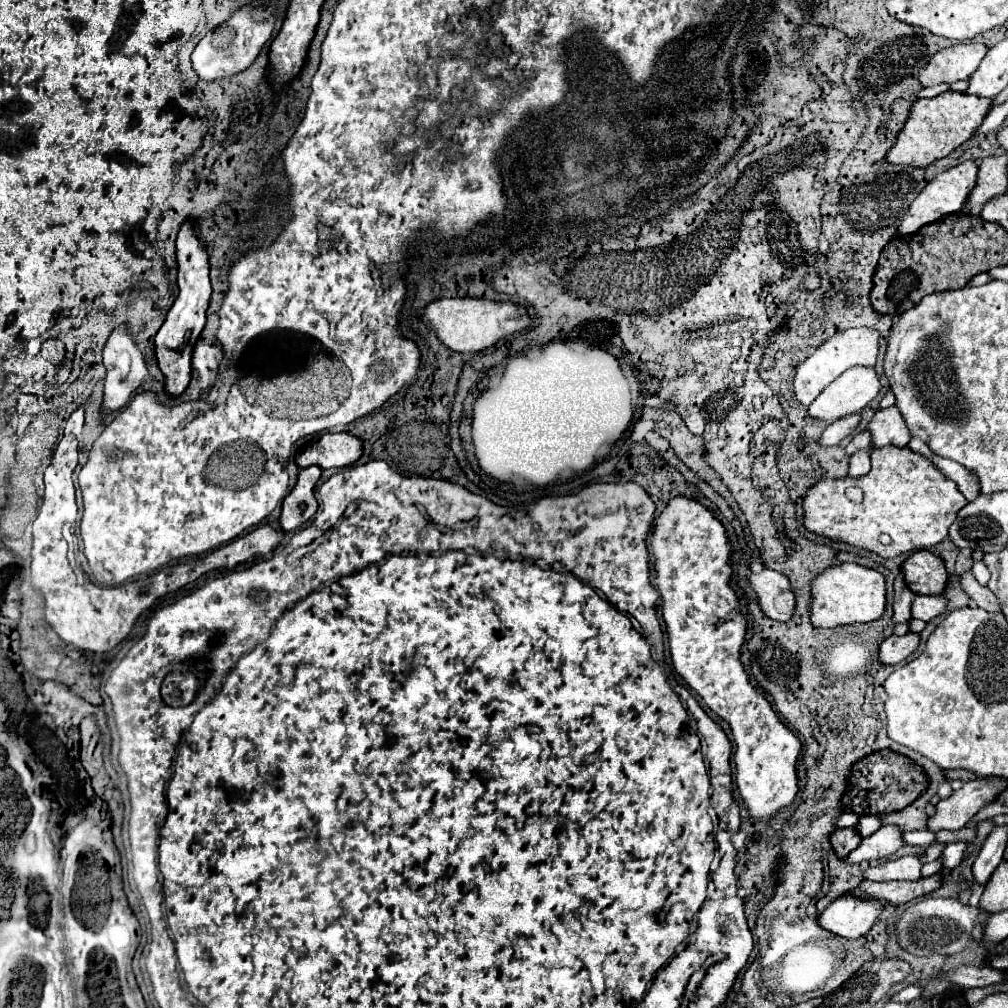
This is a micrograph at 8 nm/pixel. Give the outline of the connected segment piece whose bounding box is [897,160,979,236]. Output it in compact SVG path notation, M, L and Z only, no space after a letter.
M965 160L965 162L961 162L961 164L953 166L953 168L937 174L937 176L929 182L929 186L925 186L923 192L915 198L915 202L911 202L911 208L907 210L907 214L905 214L905 218L903 218L897 234L901 234L901 236L905 236L905 234L915 234L915 232L917 232L921 226L925 226L925 224L931 224L931 222L939 220L939 218L943 218L943 216L947 216L947 214L961 212L963 206L965 206L967 200L969 200L971 190L973 190L975 184L977 184L977 174L979 174L979 166L975 164L975 160Z

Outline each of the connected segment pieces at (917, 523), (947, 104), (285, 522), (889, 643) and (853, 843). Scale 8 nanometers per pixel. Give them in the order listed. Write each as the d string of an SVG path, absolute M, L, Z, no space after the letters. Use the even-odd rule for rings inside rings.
M885 446L875 448L871 454L871 472L863 478L843 478L843 480L821 480L817 482L803 498L803 510L805 510L805 528L823 534L831 540L843 540L855 546L861 546L865 550L871 550L879 554L881 558L895 558L903 552L931 548L947 538L949 526L957 518L957 512L967 506L967 500L957 490L955 482L951 482L943 472L935 468L933 462L929 462L923 454L913 452L911 448L897 448L897 446ZM849 486L857 486L863 490L863 502L851 502L845 496L845 490Z
M947 90L935 98L919 98L911 108L911 114L895 146L889 150L887 162L923 168L933 164L939 158L945 158L977 132L977 128L983 124L991 108L993 108L991 98L979 98L979 96L953 92L953 90Z
M309 466L301 468L299 480L291 494L283 500L283 512L281 512L281 528L285 532L297 530L303 526L313 514L317 512L317 500L315 500L315 484L321 478L321 468L319 466Z
M907 632L905 636L893 634L881 644L879 660L883 664L897 664L897 662L909 658L917 646L919 646L919 634L915 634L915 632Z
M839 828L835 830L835 834L831 834L831 844L839 858L847 858L859 846L861 840L863 838L857 828Z

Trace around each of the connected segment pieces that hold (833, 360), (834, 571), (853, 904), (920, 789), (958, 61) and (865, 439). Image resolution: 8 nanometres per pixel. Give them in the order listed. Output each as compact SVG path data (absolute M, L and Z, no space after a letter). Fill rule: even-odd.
M851 328L845 332L837 332L827 342L823 342L799 368L793 380L795 396L801 404L809 406L825 386L829 386L835 378L839 378L851 366L875 366L879 354L879 330L875 328Z
M837 564L815 576L811 586L811 622L821 628L835 628L841 624L873 622L885 612L885 576L875 568L859 564Z
M847 894L835 900L819 916L819 924L843 938L859 938L873 928L885 906L887 902L875 898L857 898L853 894Z
M879 750L865 756L861 762L853 766L851 786L849 792L843 796L843 804L853 812L857 812L859 816L889 814L889 812L903 810L905 806L915 802L927 790L927 786L929 780L917 762L893 750Z
M979 42L947 46L931 58L927 68L919 74L919 82L923 82L923 86L935 86L941 82L953 84L957 80L967 80L979 68L987 50L989 48Z
M865 430L861 434L855 434L855 438L847 444L845 452L847 454L855 454L859 450L873 450L873 442L871 442L871 434Z

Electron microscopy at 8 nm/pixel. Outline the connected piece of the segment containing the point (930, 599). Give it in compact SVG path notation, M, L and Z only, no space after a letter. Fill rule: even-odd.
M919 594L913 600L913 606L911 606L911 618L919 618L923 622L929 622L935 616L943 614L945 608L947 608L947 598L943 594L941 596L925 596L925 594Z

